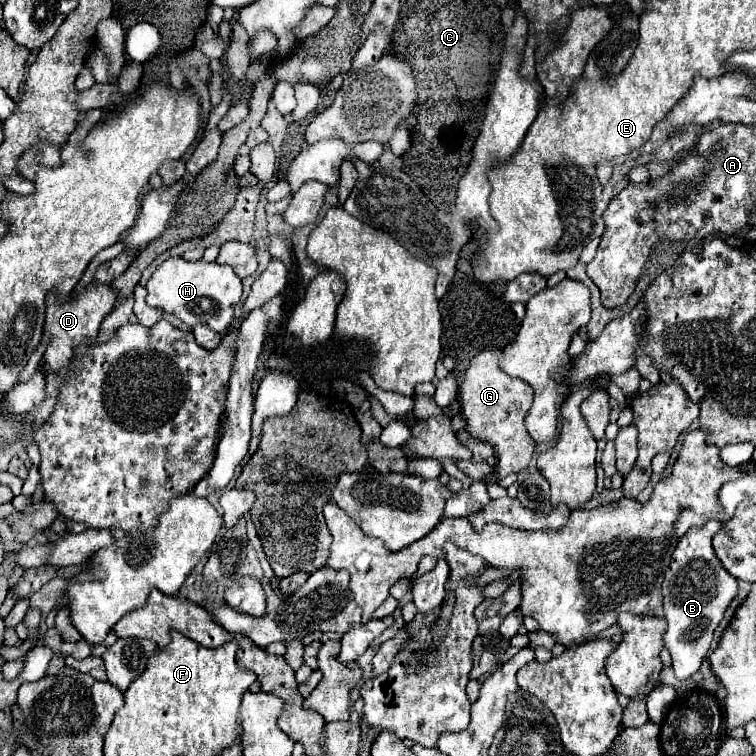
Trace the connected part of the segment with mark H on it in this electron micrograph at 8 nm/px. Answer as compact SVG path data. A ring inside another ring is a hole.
M171 257L161 263L149 279L149 305L159 307L187 325L195 327L199 323L209 325L213 331L225 333L233 323L233 311L243 293L241 279L233 273L231 265L207 263L207 261L187 261L183 257Z

